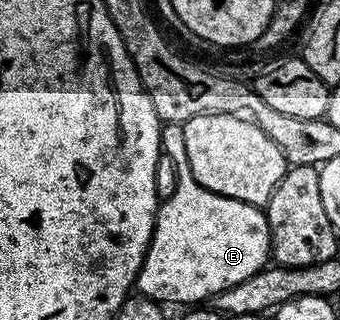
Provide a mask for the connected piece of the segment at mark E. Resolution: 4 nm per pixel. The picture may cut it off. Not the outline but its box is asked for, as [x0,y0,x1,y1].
[137,150,271,304]

